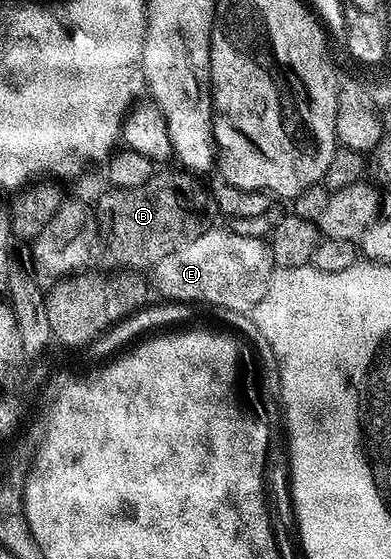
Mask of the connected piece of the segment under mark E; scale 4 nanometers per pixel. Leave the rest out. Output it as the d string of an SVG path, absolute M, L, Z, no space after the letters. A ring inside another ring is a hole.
M226 226L208 227L193 242L185 242L173 254L161 258L153 269L160 297L168 301L212 304L231 312L250 313L265 298L267 283L276 267L274 255L266 239L242 236Z

